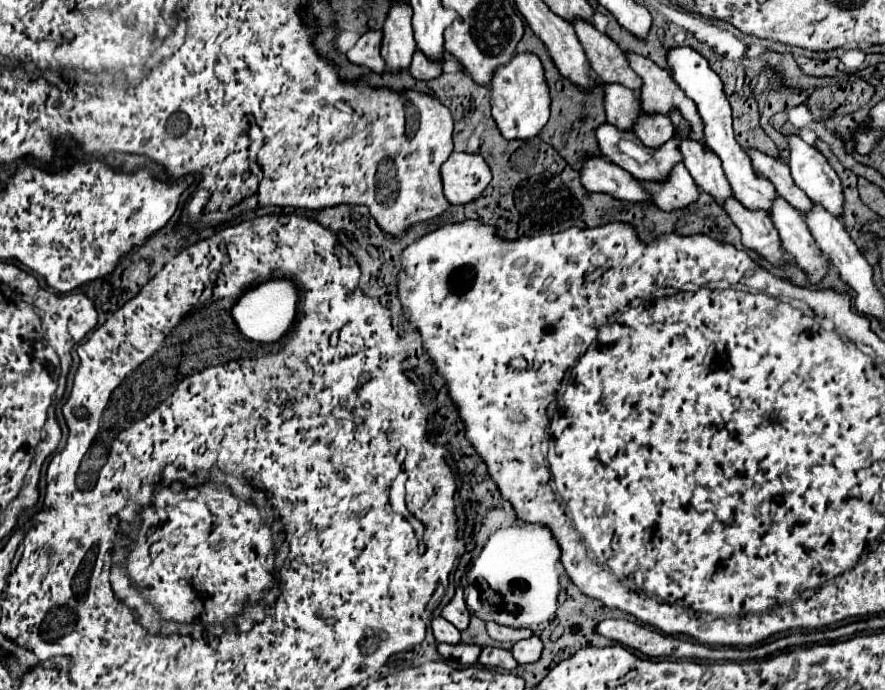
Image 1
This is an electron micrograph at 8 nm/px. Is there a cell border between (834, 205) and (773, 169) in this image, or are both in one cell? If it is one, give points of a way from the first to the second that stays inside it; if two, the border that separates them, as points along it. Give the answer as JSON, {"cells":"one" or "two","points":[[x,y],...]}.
{"cells":"two","points":[[788,164],[796,186],[803,190],[812,202]]}

